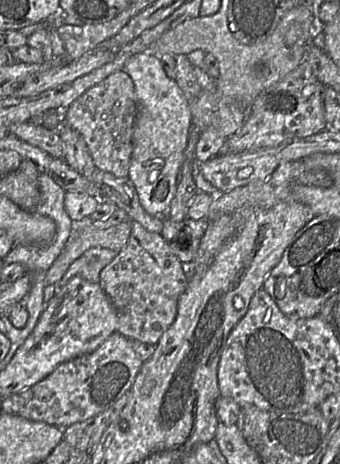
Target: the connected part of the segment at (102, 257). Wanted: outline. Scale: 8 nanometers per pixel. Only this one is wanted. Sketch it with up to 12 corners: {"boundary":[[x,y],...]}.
{"boundary":[[103,247],[87,250],[53,285],[58,291],[77,275],[98,282],[117,253]]}

